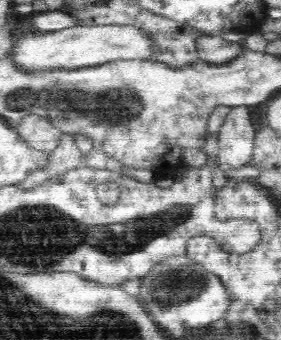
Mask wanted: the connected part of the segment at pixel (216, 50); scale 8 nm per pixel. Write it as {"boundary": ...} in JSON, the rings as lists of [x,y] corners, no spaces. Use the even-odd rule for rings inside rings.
{"boundary":[[[203,35],[196,41],[200,61],[211,65],[223,65],[239,57],[245,50],[240,43],[230,43],[222,37]]]}

